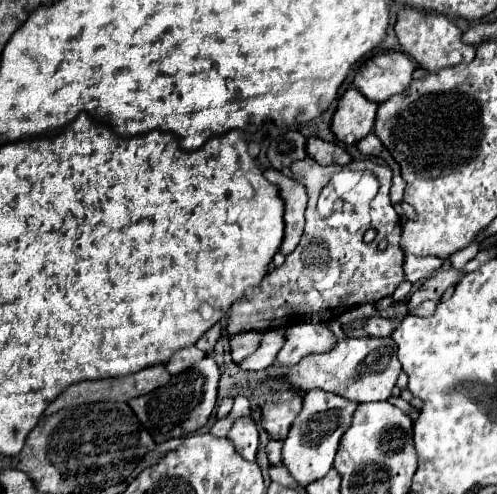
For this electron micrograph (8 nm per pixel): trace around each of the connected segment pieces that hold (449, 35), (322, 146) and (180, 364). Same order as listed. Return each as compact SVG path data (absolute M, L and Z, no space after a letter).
M404 7L402 11L398 11L398 19L394 25L396 37L400 41L400 47L404 53L408 53L410 57L414 57L420 67L424 67L426 71L440 71L442 67L452 67L458 63L470 63L474 59L474 47L472 45L464 45L462 43L462 31L450 23L444 15L436 15L436 13L420 13L414 7Z
M310 137L306 143L306 151L320 165L330 165L330 143L328 141L322 141L318 137Z
M184 347L170 357L170 361L166 363L166 369L170 375L178 375L190 365L196 365L198 361L202 361L202 357L206 357L206 353L202 353L198 347Z

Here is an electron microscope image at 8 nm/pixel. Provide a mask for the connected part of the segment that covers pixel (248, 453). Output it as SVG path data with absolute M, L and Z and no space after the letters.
M240 419L234 423L234 427L228 433L230 441L234 443L236 451L248 459L248 461L256 461L256 453L258 453L258 445L260 445L260 435L258 429L254 425L252 419Z

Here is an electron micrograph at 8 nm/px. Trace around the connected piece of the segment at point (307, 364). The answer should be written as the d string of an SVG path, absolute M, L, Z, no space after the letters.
M338 331L338 345L328 353L304 357L296 367L290 369L290 383L300 391L318 387L358 403L382 401L392 395L396 379L402 371L396 349L398 345L392 337L344 337L342 331Z

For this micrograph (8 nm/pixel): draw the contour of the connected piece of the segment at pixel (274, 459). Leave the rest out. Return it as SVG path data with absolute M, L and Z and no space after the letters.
M268 441L268 447L266 447L266 453L268 453L268 461L270 465L282 465L282 441Z

